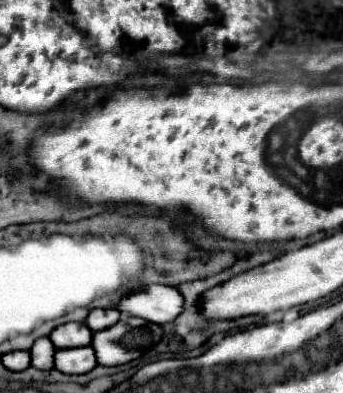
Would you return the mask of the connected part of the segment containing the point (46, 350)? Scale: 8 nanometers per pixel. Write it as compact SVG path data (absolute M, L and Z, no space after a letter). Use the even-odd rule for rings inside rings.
M48 337L36 339L36 343L30 349L32 367L36 367L36 369L54 369L54 353L56 353L56 347Z

